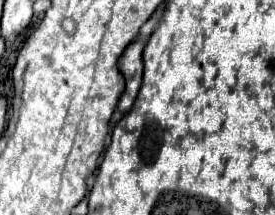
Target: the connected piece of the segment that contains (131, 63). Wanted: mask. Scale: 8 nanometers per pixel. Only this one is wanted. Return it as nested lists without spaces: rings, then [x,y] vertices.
[[[135,41],[127,47],[125,55],[121,57],[121,73],[125,75],[125,91],[119,99],[119,111],[125,115],[133,101],[135,101],[135,95],[139,91],[139,85],[141,85],[141,75],[143,75],[143,61],[141,61],[141,51],[143,51],[143,41]]]

